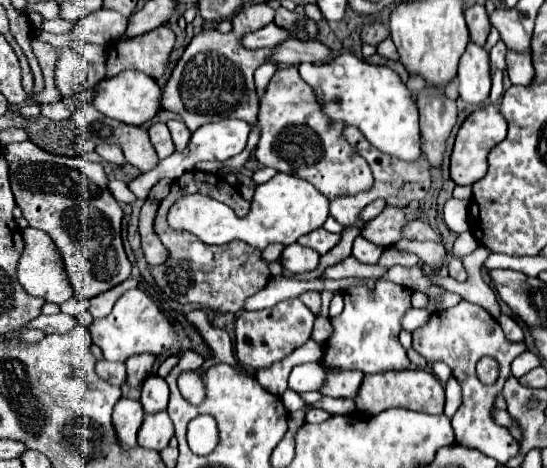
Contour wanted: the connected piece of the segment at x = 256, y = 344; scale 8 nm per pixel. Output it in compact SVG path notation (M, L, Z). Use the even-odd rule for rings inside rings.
M298 298L282 300L266 310L242 312L234 322L234 334L236 334L234 348L238 362L248 370L260 370L272 366L278 360L284 360L290 352L294 352L310 338L314 320L316 316Z

